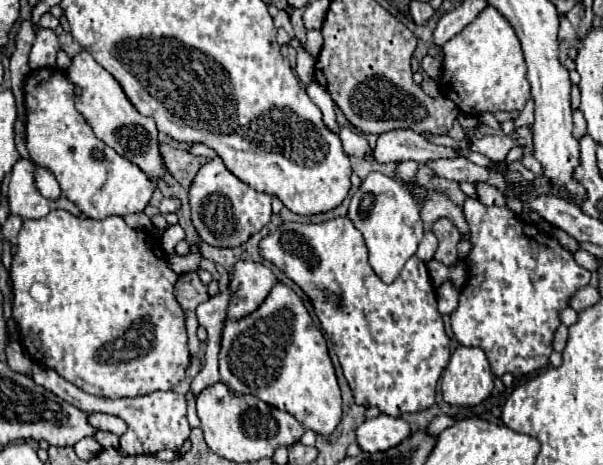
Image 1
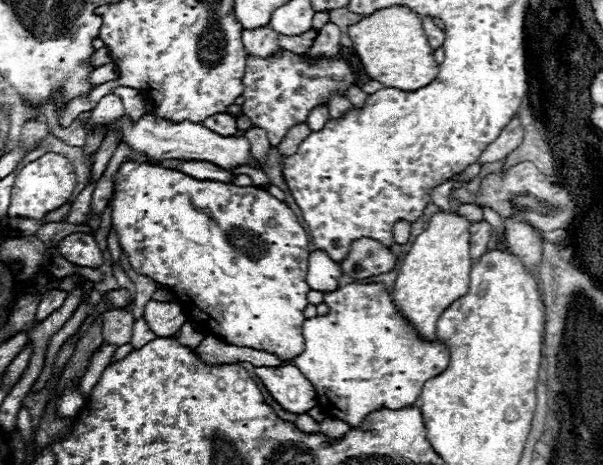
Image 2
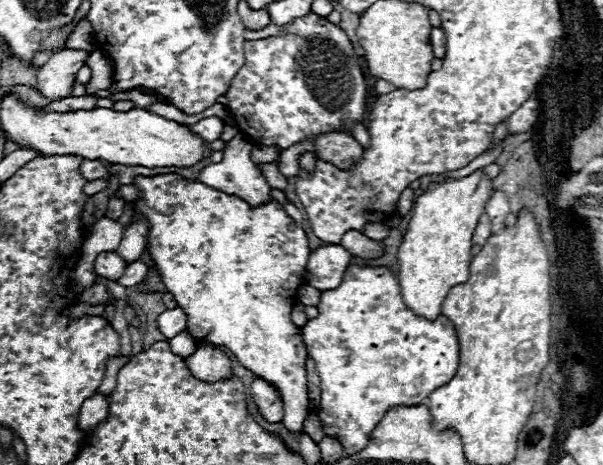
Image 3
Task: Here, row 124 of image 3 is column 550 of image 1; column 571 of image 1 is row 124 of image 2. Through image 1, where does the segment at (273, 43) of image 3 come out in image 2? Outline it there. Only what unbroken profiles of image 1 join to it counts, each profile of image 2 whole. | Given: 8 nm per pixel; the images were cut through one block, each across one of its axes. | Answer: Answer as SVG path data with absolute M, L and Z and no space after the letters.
M280 50L268 58L248 56L242 114L250 118L252 126L266 130L268 142L276 146L292 126L306 122L316 106L328 106L332 94L346 94L354 82L356 76L340 54L334 58L320 58L318 62L310 62L306 54L294 54L290 50Z

